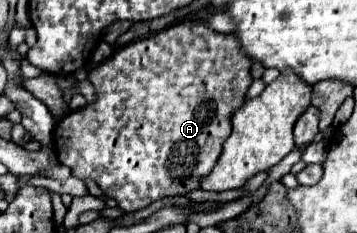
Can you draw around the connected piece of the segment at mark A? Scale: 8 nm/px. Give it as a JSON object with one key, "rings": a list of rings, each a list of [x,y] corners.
{"rings":[[[198,19],[182,21],[118,49],[88,75],[96,89],[96,103],[68,113],[54,127],[58,163],[70,167],[72,175],[82,181],[96,181],[126,213],[144,209],[158,199],[198,189],[200,179],[212,171],[222,153],[222,143],[232,129],[234,111],[246,101],[246,91],[254,81],[250,65],[252,59],[240,51],[240,41],[234,35],[216,33],[206,21]]]}

